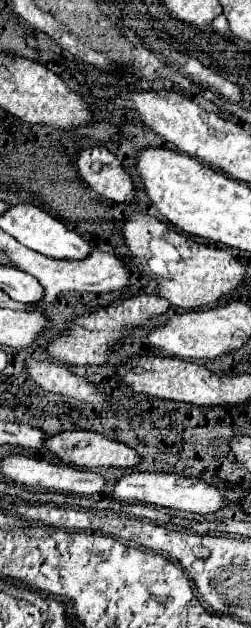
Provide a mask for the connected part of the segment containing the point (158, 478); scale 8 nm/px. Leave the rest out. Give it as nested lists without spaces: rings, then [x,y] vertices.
[[[130,473],[124,475],[116,485],[114,485],[114,495],[120,499],[136,499],[144,505],[154,505],[154,507],[168,507],[168,509],[178,509],[178,511],[188,511],[188,513],[198,513],[198,515],[208,515],[216,513],[218,509],[226,507],[224,497],[220,491],[204,483],[202,479],[194,477],[184,477],[184,475],[168,475],[168,473]]]

